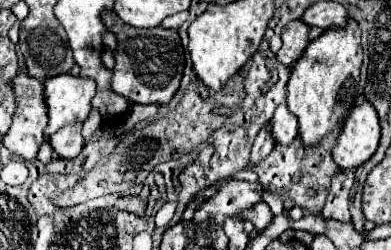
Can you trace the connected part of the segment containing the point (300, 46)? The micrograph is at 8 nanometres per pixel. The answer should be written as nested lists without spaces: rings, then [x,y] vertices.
[[[296,18],[296,20],[292,20],[292,22],[286,24],[286,28],[282,30],[282,42],[284,44],[278,50],[278,54],[276,54],[282,64],[292,66],[302,56],[302,52],[310,44],[308,32],[310,32],[308,24],[302,22],[300,18]]]

